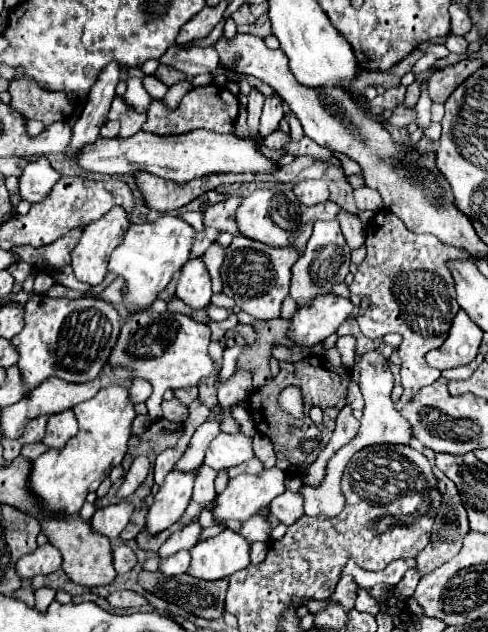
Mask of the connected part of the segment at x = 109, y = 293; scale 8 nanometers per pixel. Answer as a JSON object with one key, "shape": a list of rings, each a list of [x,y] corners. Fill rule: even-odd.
{"shape":[[[121,277],[118,278],[120,279],[115,279],[107,288],[105,288],[99,294],[92,294],[88,291],[86,292],[86,296],[92,298],[103,298],[114,303],[123,304],[123,295],[121,289],[122,286],[124,286],[125,281]]]}

